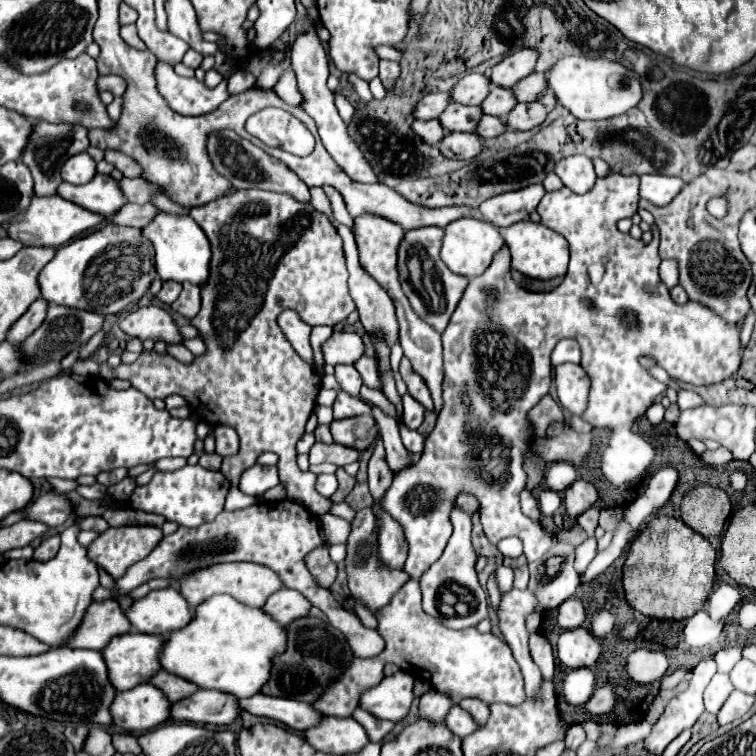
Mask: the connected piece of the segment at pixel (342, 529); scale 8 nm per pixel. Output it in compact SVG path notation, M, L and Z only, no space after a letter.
M330 513L320 517L320 527L322 527L322 537L324 537L326 545L346 543L346 539L350 535L350 523L346 519L330 515Z

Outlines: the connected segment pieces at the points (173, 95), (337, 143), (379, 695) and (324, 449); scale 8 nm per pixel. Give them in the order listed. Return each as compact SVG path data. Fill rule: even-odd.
M156 63L156 87L166 99L168 107L182 115L204 115L212 113L220 103L228 99L226 81L216 89L208 89L198 79L180 77L168 63Z
M314 25L310 27L310 31L306 35L300 35L292 43L290 59L292 59L292 69L294 69L296 77L298 77L300 95L304 95L304 103L300 107L316 121L316 127L318 127L318 133L320 133L320 139L322 139L326 151L344 169L344 173L348 173L350 179L354 179L358 183L380 183L376 179L376 173L372 171L372 165L364 159L360 147L356 147L356 141L348 135L348 129L346 129L344 121L340 119L338 109L334 105L334 93L326 87L326 79L328 79L328 53L324 51L322 43L318 41Z
M404 671L384 677L380 685L376 685L360 697L360 707L376 715L378 719L390 719L396 723L408 715L410 703L414 699L412 683L412 675Z
M314 443L314 447L310 449L310 465L334 463L334 465L342 467L342 465L348 465L356 459L358 459L356 449L350 449L350 447L344 447L344 445L338 445L338 443L332 443L332 445Z

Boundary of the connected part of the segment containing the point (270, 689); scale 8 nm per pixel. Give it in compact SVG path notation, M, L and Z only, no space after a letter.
M316 617L296 619L286 627L288 631L288 649L286 653L274 659L274 669L270 681L264 685L262 693L272 697L288 697L298 701L316 703L322 693L344 673L348 663L352 663L352 647L340 631L330 627L326 621Z

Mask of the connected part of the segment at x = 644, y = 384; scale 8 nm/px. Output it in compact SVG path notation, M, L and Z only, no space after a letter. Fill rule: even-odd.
M610 173L606 179L598 179L596 187L584 195L576 195L568 189L546 193L538 205L542 225L554 229L562 235L568 235L570 253L578 255L578 261L572 261L572 269L564 281L550 293L530 293L518 287L510 277L510 253L508 247L502 247L488 271L470 279L470 285L464 291L456 311L450 317L446 331L442 333L444 345L444 383L442 399L444 407L438 413L436 427L426 439L424 453L418 463L400 471L394 477L392 487L384 495L384 509L400 523L404 537L408 539L408 559L404 571L412 579L436 563L436 547L442 555L450 535L450 511L460 493L474 495L482 507L482 527L492 545L498 545L506 537L520 537L524 543L524 555L528 563L546 555L556 539L548 535L540 523L534 523L520 511L520 491L526 485L524 457L532 451L534 427L528 419L528 409L532 409L552 385L551 353L560 339L578 339L582 341L582 367L592 379L588 409L582 415L594 427L608 427L614 435L614 443L626 443L628 431L632 425L646 415L654 399L662 395L662 383L652 379L646 369L640 367L638 357L650 355L658 361L660 367L672 375L672 379L692 385L712 385L730 377L742 361L738 329L730 327L716 313L700 303L688 301L686 305L676 305L670 299L666 285L660 281L658 267L658 227L651 227L652 241L644 243L634 239L628 233L618 231L616 223L622 217L632 217L638 207L638 175L620 175ZM602 267L602 277L592 279L592 269ZM584 299L596 303L594 309L584 305Z

